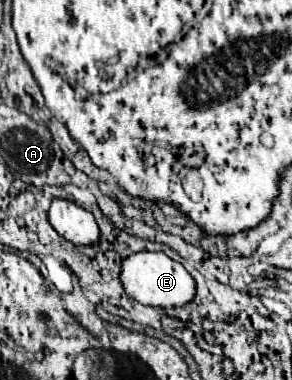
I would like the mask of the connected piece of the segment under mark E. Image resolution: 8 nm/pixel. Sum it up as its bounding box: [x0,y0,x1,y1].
[120,252,194,308]

